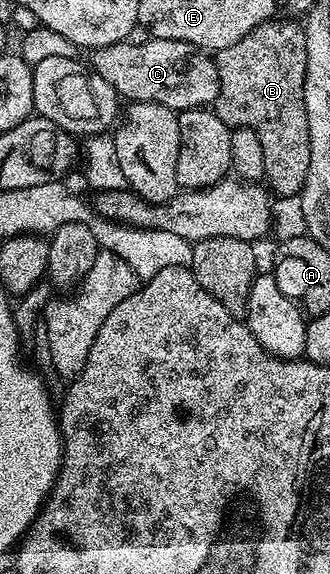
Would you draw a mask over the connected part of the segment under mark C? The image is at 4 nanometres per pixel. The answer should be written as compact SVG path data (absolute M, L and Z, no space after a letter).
M150 36L144 39L144 42L128 40L101 47L90 55L90 69L107 80L119 98L128 103L165 104L165 108L178 112L207 108L218 99L219 77L210 53L181 40Z

